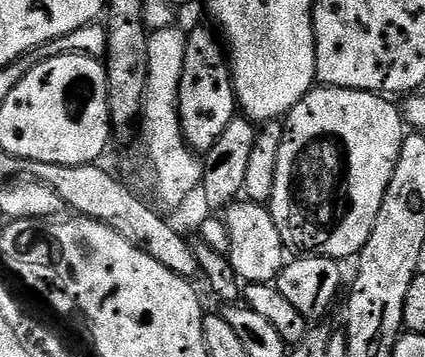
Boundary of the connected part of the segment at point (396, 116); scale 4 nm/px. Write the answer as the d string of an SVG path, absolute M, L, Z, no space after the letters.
M328 85L314 86L295 106L284 116L283 141L279 145L279 165L275 165L275 185L267 204L273 214L275 225L281 234L281 240L286 248L293 253L308 253L311 255L326 255L329 259L338 261L352 260L361 254L363 245L367 245L367 237L371 237L371 229L375 229L375 217L379 217L379 205L383 205L383 197L387 193L387 185L391 185L391 173L395 173L396 160L407 134L407 124L403 111L396 102L375 91L352 91L346 87L331 87Z

